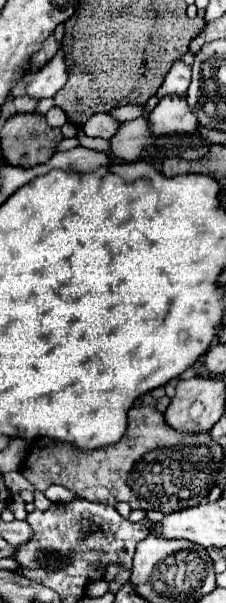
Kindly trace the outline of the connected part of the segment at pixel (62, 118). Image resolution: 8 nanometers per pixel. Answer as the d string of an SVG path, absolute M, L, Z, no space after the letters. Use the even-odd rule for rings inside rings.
M54 106L54 108L46 114L46 122L50 122L50 126L62 126L62 124L68 122L68 118L66 118L66 112L64 112L62 108Z

